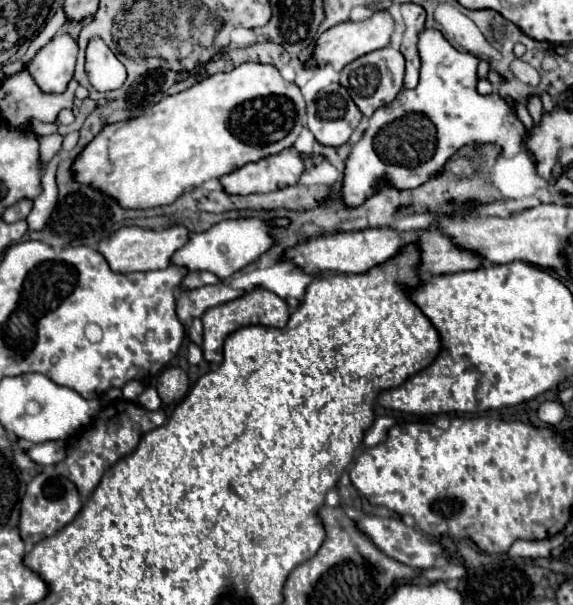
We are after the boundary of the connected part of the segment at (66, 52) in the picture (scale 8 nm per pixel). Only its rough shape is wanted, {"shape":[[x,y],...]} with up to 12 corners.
{"shape":[[58,33],[26,65],[46,93],[74,77],[78,45]]}

